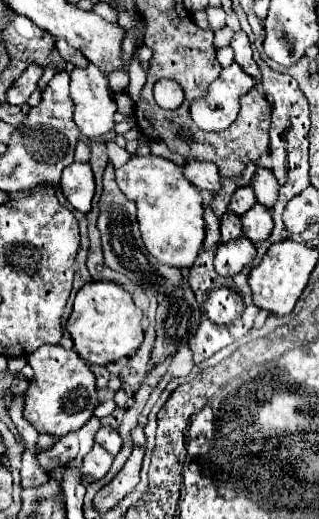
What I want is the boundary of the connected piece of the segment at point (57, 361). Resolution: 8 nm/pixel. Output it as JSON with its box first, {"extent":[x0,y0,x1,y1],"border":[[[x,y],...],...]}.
{"extent":[24,347,98,437],"border":[[[40,347],[34,351],[34,355],[28,355],[28,365],[34,369],[34,379],[24,395],[26,421],[30,421],[38,431],[54,437],[80,429],[92,417],[98,405],[96,379],[90,365],[86,365],[76,351],[66,351],[64,347]]]}

